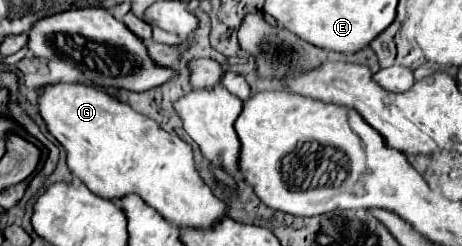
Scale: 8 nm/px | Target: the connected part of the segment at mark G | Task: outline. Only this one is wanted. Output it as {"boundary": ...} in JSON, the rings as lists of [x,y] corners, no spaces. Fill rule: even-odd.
{"boundary":[[[54,83],[44,85],[38,91],[36,107],[44,119],[52,137],[66,149],[68,167],[92,193],[104,199],[118,199],[126,193],[140,195],[150,207],[154,207],[164,219],[174,225],[186,227],[210,227],[218,217],[226,215],[226,205],[216,199],[210,187],[196,173],[196,163],[192,157],[192,147],[176,135],[166,133],[156,121],[136,113],[128,103],[122,103],[108,93],[82,83]]]}

